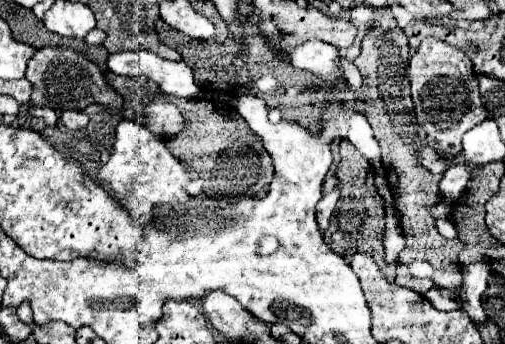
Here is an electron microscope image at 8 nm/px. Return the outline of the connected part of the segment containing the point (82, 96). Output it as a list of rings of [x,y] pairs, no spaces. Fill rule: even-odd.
[[[47,46],[37,50],[37,54],[29,60],[25,78],[33,84],[31,106],[43,106],[53,110],[83,110],[85,106],[99,102],[103,106],[111,106],[115,112],[119,112],[123,106],[123,96],[111,88],[99,66],[85,60],[79,52],[71,48]]]

